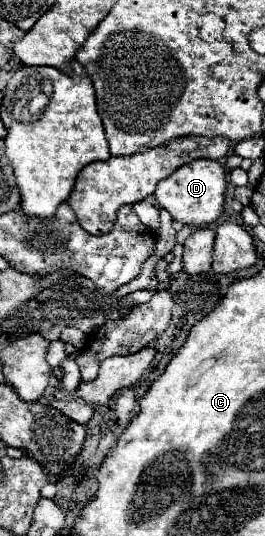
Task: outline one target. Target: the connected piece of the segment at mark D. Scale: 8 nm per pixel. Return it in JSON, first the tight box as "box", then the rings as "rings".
{"box":[155,160,227,226],"rings":[[[191,160],[189,164],[175,170],[169,178],[161,180],[155,190],[155,200],[161,208],[165,208],[173,220],[179,220],[189,226],[201,226],[215,222],[223,212],[227,190],[225,168],[217,160]]]}

